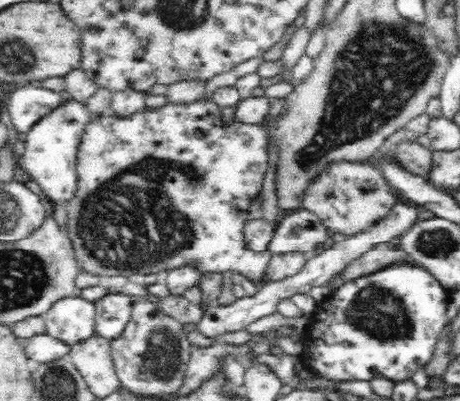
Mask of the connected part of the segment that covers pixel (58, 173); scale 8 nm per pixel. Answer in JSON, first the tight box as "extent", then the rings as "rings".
{"extent":[21,97,93,201],"rings":[[[71,97],[53,107],[45,117],[41,117],[25,135],[25,152],[21,156],[22,167],[29,173],[32,181],[39,185],[50,201],[63,201],[73,197],[77,189],[78,149],[85,133],[86,125],[93,116],[81,103]]]}

